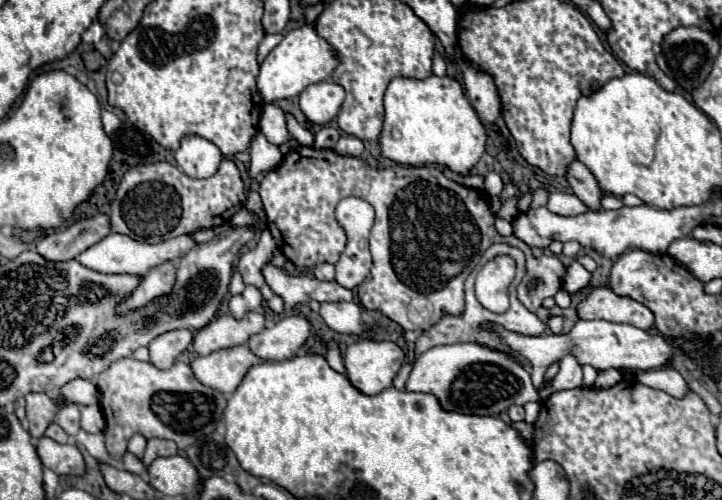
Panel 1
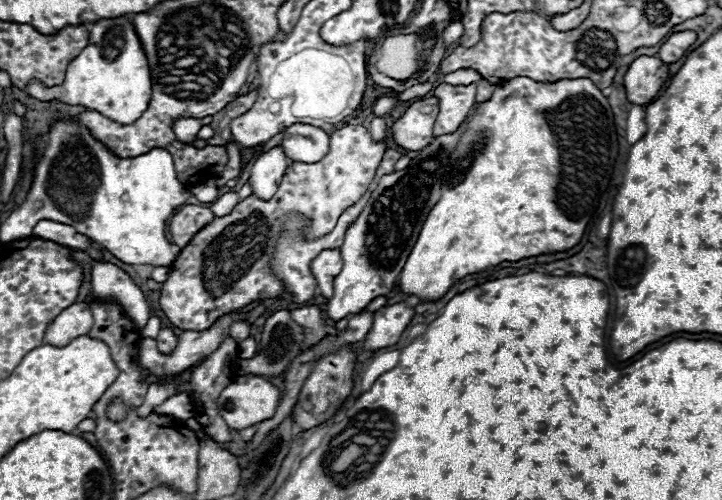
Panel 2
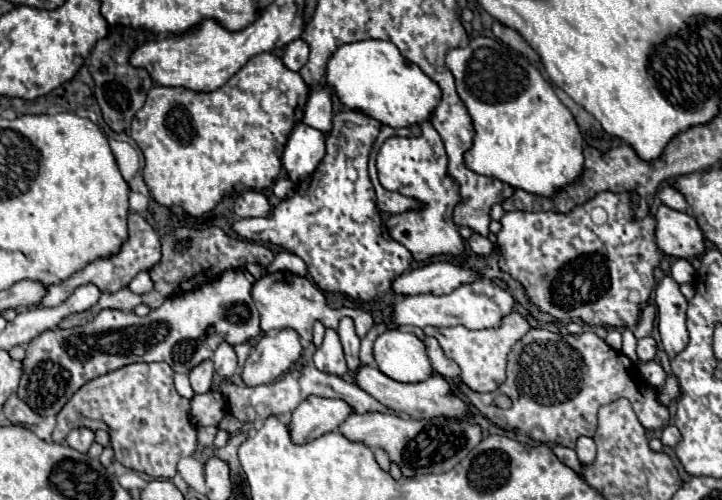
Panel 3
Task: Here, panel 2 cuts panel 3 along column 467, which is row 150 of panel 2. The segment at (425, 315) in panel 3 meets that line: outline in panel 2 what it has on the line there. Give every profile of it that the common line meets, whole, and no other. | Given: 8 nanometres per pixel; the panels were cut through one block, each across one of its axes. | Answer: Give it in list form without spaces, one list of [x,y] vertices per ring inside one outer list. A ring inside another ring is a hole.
[[[292,124],[282,134],[284,140],[280,146],[292,162],[312,164],[322,160],[328,152],[328,134],[316,126]]]

